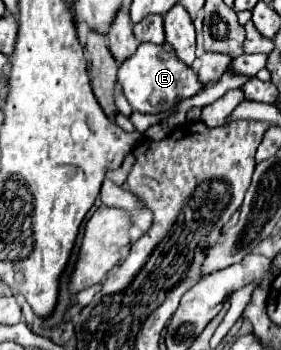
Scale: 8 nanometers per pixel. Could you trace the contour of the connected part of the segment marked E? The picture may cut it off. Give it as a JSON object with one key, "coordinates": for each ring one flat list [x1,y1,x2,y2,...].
{"coordinates":[[140,43,136,53,120,65,118,83,122,85,122,91,128,103,132,105,132,109,140,113,168,111,174,105,178,105,182,99,192,97,200,89,198,75,176,57,174,49,168,43,162,45]]}

